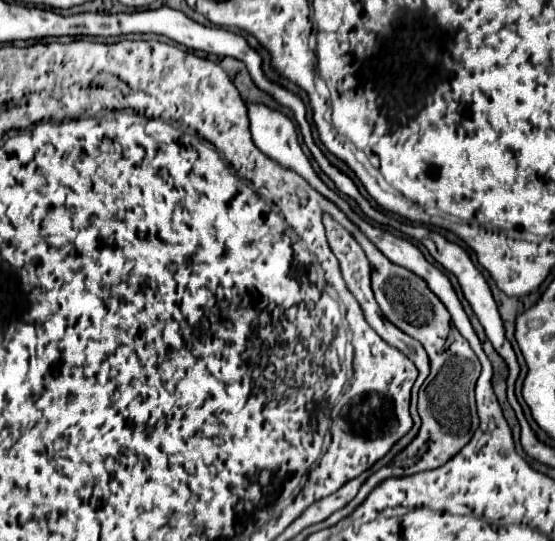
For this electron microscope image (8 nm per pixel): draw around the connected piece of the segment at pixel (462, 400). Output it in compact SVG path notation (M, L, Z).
M367 238L367 258L371 262L371 284L373 284L375 300L381 308L381 312L385 314L385 318L389 322L393 322L405 334L415 334L415 340L419 340L423 344L423 348L427 350L429 360L431 360L431 374L419 392L419 398L427 398L427 402L423 402L423 414L419 414L419 416L423 418L421 430L431 430L431 470L433 470L433 468L443 466L451 456L455 456L471 440L473 432L479 426L473 390L475 390L475 382L481 374L481 364L479 364L475 352L471 350L469 342L451 324L451 316L447 314L447 308L439 302L439 298L435 298L435 294L429 290L427 282L423 278L419 278L411 270L387 260L383 256L383 252L377 250L377 246L369 238Z

